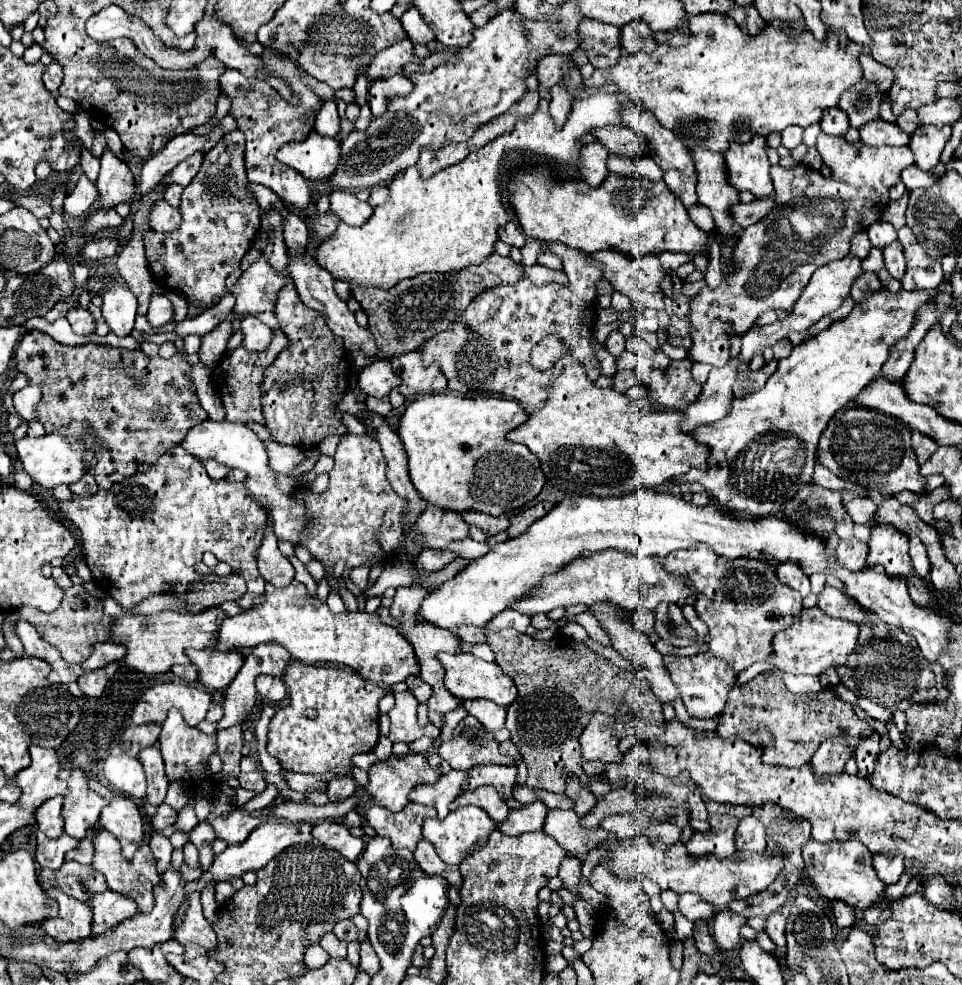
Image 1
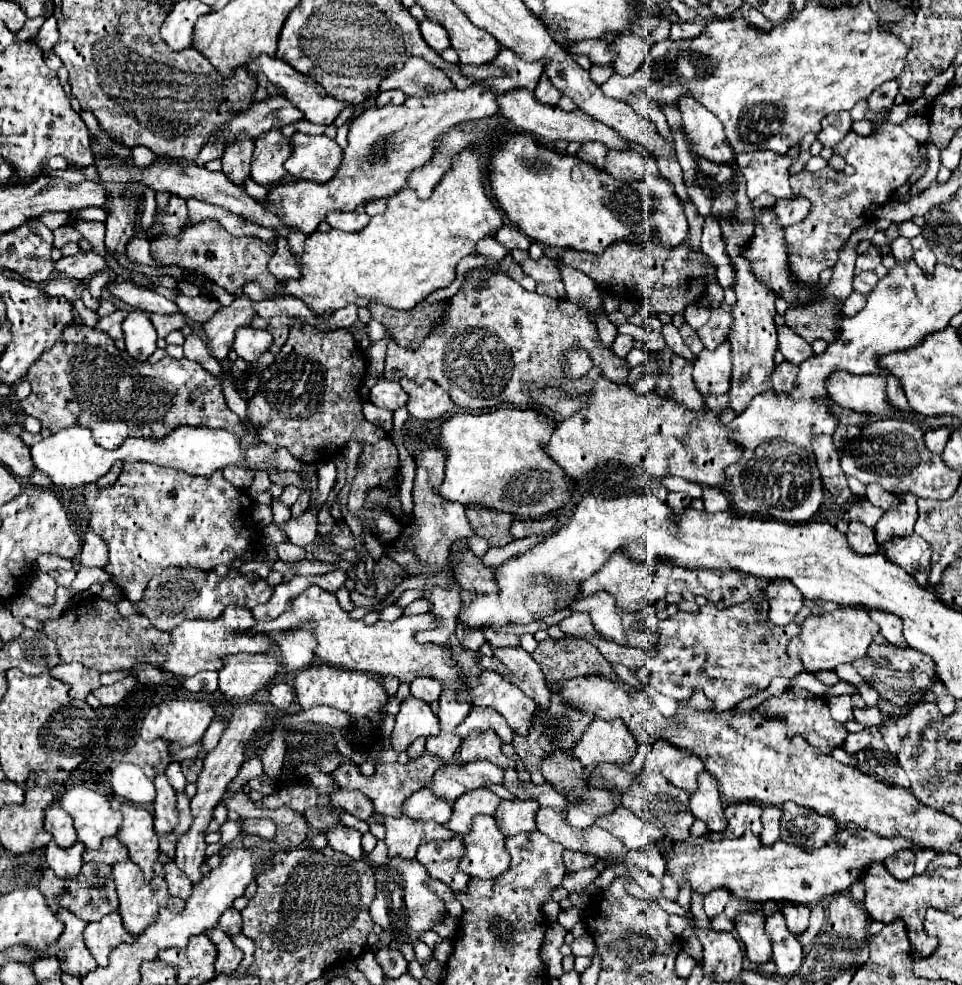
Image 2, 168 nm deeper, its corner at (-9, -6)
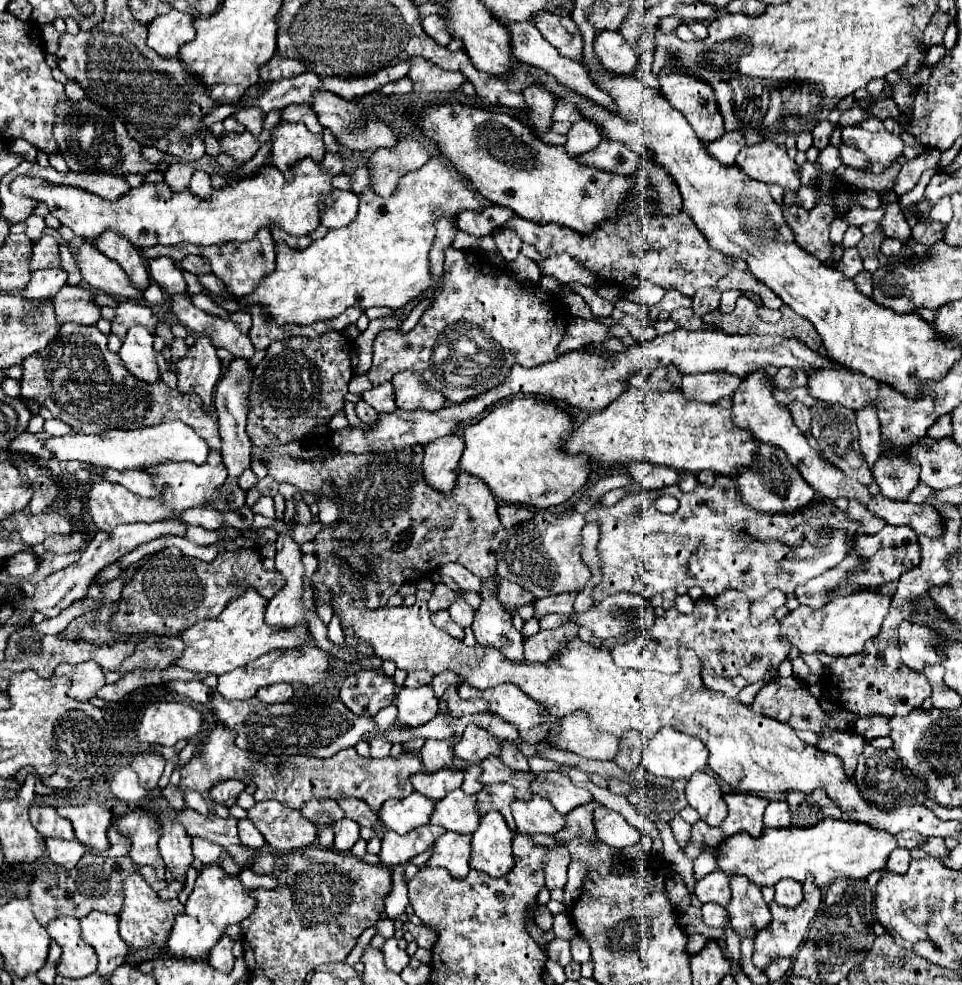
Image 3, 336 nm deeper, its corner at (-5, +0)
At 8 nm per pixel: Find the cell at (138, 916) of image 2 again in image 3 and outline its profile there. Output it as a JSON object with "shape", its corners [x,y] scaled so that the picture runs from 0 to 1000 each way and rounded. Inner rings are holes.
{"shape":[[[139,886],[129,894],[129,923],[125,927],[125,951],[131,955],[135,963],[139,963],[141,978],[152,974],[177,974],[175,970],[175,951],[181,939],[181,931],[191,927],[191,919],[187,915],[166,915],[164,909],[154,901],[146,886]]]}

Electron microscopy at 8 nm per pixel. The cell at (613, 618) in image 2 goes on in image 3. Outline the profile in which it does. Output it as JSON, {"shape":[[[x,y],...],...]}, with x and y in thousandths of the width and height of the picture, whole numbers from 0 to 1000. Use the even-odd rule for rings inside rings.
{"shape":[[[599,519],[555,521],[553,527],[538,531],[526,539],[526,545],[518,557],[518,584],[551,600],[557,608],[607,598],[609,590],[613,588],[613,578],[603,565],[603,539],[607,533],[607,523]]]}

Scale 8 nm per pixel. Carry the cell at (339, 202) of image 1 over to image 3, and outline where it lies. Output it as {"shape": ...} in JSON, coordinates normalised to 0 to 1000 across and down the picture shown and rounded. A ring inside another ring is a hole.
{"shape":[[[345,192],[347,206],[333,208],[333,224],[341,232],[353,232],[370,222],[372,216],[372,198],[366,194],[356,194],[356,192]]]}

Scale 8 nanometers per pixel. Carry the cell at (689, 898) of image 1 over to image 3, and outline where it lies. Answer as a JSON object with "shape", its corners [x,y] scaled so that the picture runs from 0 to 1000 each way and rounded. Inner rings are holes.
{"shape":[[[742,884],[730,890],[723,898],[723,911],[730,917],[746,917],[757,919],[759,915],[759,903],[757,903],[759,890],[753,884]]]}

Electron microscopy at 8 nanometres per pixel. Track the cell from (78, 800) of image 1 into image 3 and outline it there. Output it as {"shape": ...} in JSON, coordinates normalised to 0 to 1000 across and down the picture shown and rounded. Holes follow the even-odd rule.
{"shape":[[[89,813],[85,817],[60,819],[60,825],[75,836],[79,852],[85,858],[102,864],[108,864],[114,860],[110,844],[116,836],[116,825],[106,817]]]}

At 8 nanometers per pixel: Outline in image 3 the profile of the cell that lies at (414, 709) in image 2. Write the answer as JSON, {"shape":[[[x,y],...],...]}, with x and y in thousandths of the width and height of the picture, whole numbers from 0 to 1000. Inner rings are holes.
{"shape":[[[441,695],[435,699],[418,697],[412,706],[410,716],[414,718],[416,734],[424,738],[441,736],[455,724],[455,710],[451,708],[449,695]]]}

